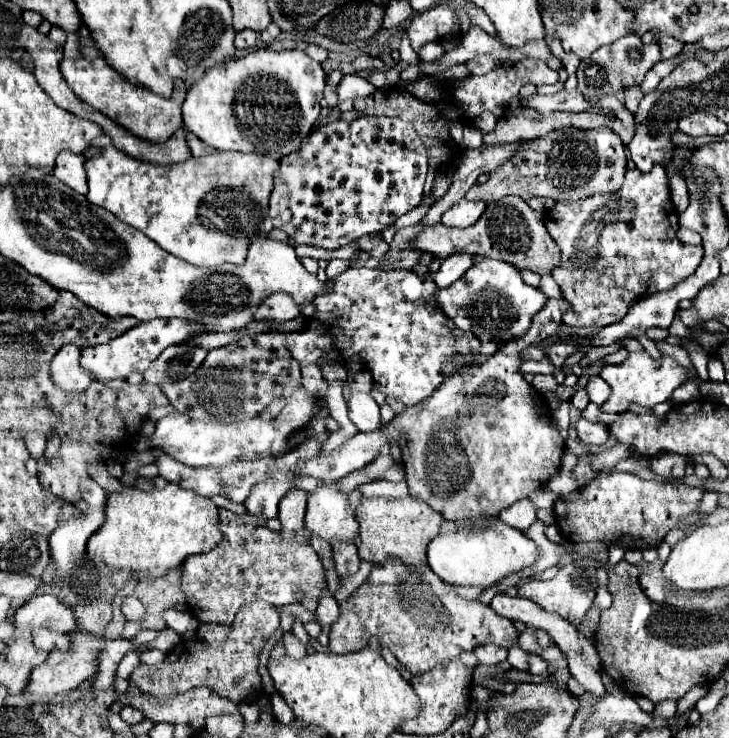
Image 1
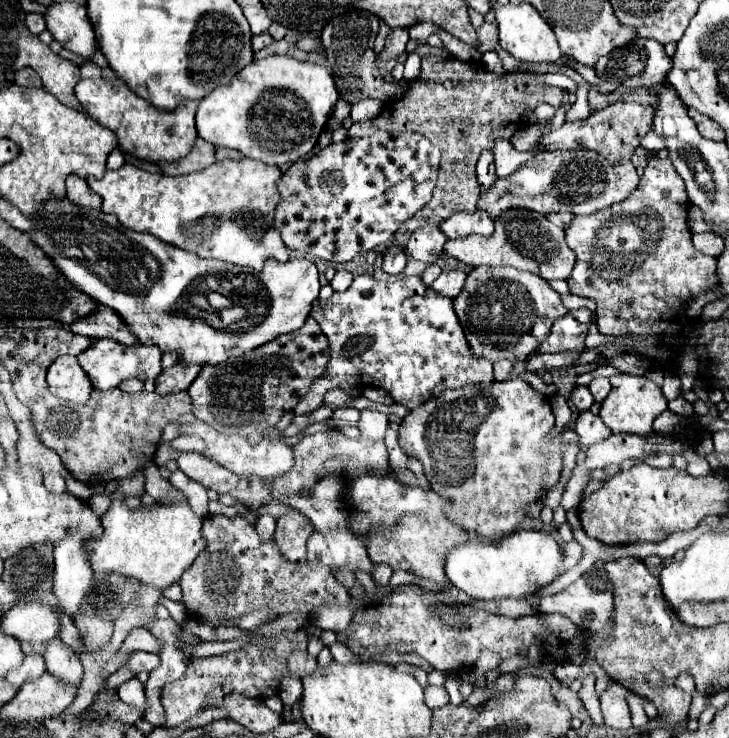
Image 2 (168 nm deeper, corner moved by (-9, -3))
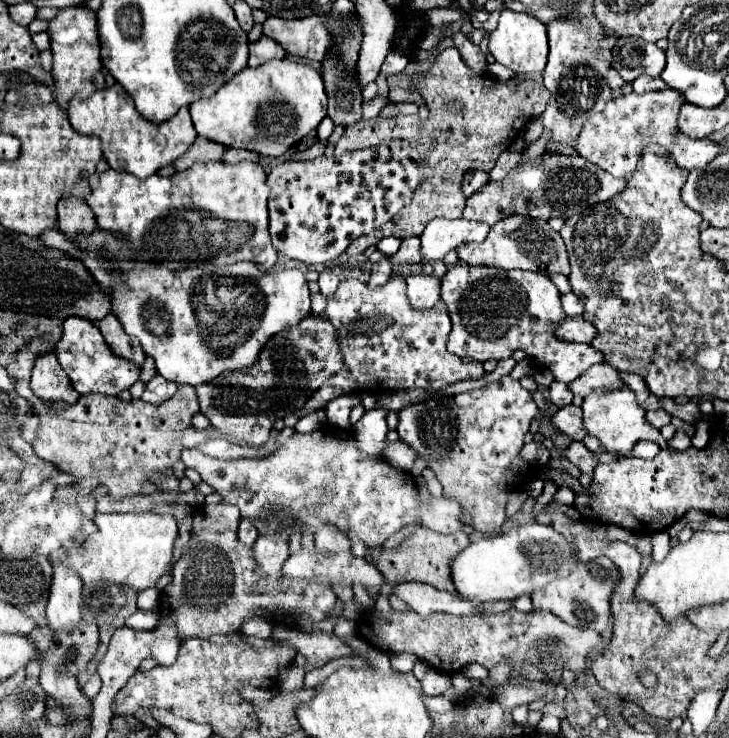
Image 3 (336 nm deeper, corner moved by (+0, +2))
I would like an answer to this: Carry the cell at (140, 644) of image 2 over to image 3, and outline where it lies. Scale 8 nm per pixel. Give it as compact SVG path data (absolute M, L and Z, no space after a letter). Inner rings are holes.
M135 611L135 613L125 621L125 627L135 629L135 631L151 631L151 629L155 629L157 621L159 621L159 613Z

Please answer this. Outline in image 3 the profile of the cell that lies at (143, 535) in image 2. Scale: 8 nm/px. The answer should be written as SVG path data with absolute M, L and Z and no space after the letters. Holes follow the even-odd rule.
M97 513L97 533L67 557L67 565L79 573L85 585L95 581L111 581L145 591L155 587L157 579L169 573L173 561L173 545L177 539L177 521L169 513Z

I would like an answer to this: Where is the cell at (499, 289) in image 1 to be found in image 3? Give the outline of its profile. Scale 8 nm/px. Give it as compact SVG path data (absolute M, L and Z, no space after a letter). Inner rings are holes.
M453 265L441 283L441 299L449 307L453 331L449 333L447 349L457 357L471 357L475 361L507 359L517 349L525 351L539 365L553 371L557 381L571 383L591 365L603 361L603 353L591 345L565 343L555 339L553 331L565 319L559 291L547 275L531 271L499 271L495 267L467 267Z

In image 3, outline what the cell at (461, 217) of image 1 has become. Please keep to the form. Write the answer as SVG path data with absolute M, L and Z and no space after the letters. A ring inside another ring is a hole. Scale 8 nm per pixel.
M433 219L421 233L423 259L443 259L457 245L487 239L489 225L467 219Z

